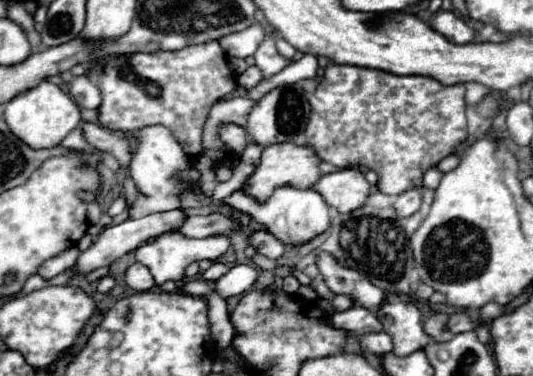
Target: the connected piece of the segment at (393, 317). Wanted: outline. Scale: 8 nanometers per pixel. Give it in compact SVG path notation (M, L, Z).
M382 303L378 311L378 319L382 321L386 333L394 341L396 355L410 355L414 351L424 349L430 343L430 337L422 329L420 309L414 303Z

